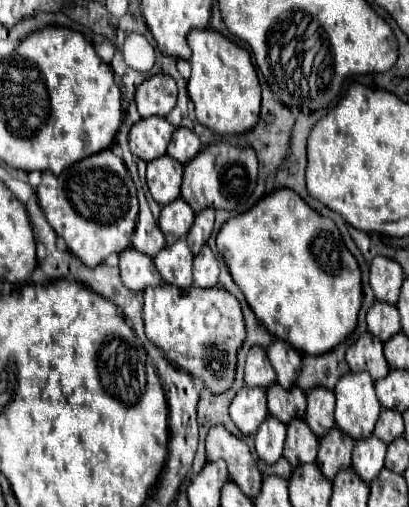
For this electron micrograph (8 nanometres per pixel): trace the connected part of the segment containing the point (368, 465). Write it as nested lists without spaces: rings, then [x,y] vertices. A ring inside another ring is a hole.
[[[369,435],[365,439],[355,441],[353,469],[357,471],[357,475],[363,481],[369,483],[379,475],[379,471],[383,469],[385,451],[387,451],[387,445],[381,443],[381,439],[377,439],[375,435]]]

